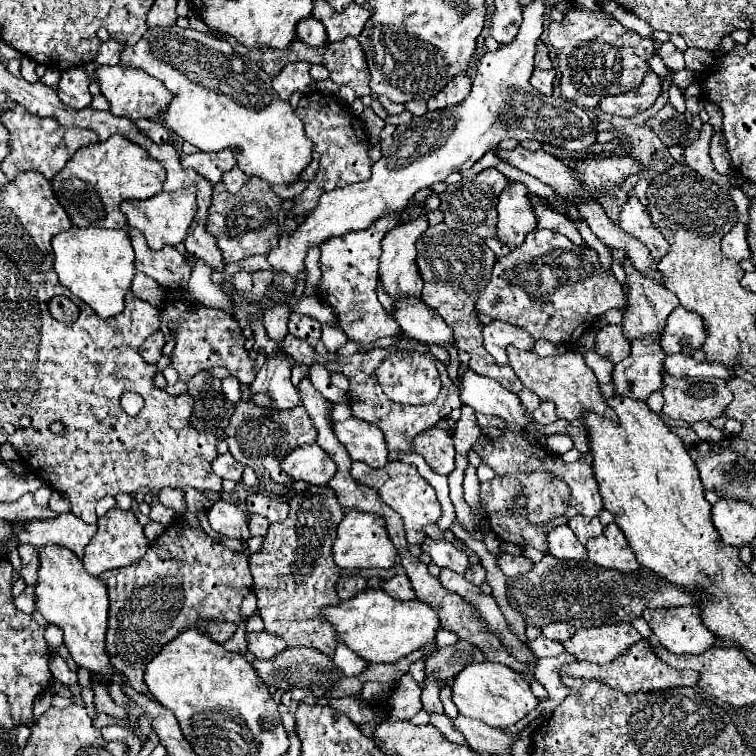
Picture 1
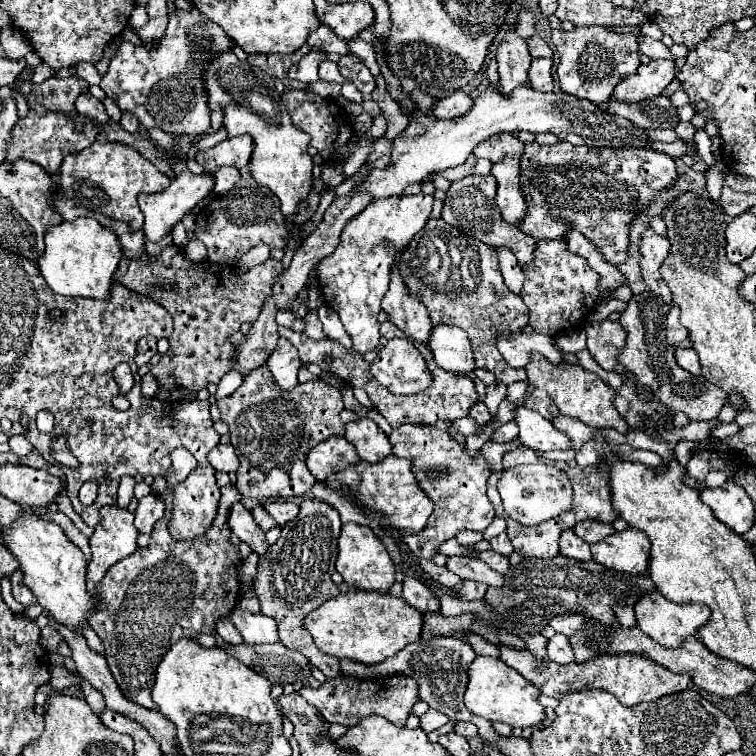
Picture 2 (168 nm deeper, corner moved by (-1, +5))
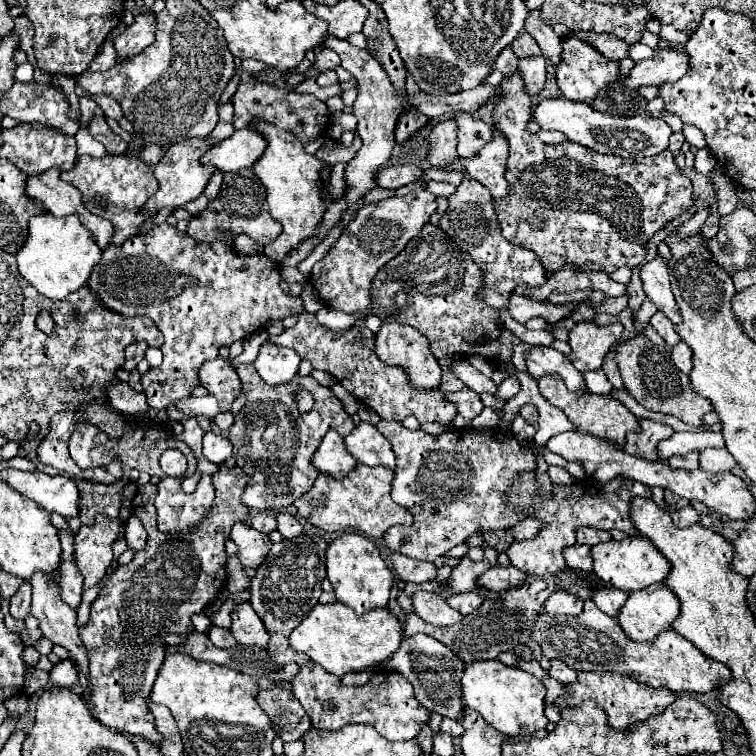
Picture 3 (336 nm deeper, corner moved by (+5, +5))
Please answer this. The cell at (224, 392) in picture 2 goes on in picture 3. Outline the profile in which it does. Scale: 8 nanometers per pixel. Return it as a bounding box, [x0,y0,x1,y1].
[176,395,222,417]

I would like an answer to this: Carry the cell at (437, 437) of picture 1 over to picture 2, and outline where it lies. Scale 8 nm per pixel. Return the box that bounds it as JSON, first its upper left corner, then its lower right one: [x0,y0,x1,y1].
[390,425,496,559]

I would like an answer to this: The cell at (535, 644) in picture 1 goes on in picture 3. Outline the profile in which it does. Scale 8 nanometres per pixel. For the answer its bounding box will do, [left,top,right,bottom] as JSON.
[548,659,576,683]

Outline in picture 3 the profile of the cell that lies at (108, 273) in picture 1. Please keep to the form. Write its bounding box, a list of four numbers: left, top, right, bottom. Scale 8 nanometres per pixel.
[16,213,102,299]

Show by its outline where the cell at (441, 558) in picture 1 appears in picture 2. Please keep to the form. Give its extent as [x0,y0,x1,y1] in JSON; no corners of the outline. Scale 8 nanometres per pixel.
[446,557,504,587]

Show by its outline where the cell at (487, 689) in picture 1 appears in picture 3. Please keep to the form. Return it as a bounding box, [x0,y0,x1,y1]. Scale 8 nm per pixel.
[460,659,548,737]

